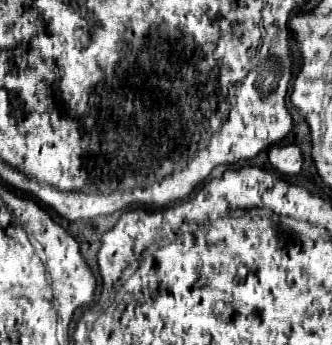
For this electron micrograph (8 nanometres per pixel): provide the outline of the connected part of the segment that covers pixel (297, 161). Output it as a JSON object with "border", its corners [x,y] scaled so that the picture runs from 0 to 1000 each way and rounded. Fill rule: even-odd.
{"border":[[[895,417],[870,423],[822,423],[810,435],[810,470],[816,481],[852,504],[852,510],[889,510],[907,499],[913,481],[913,446]]]}

